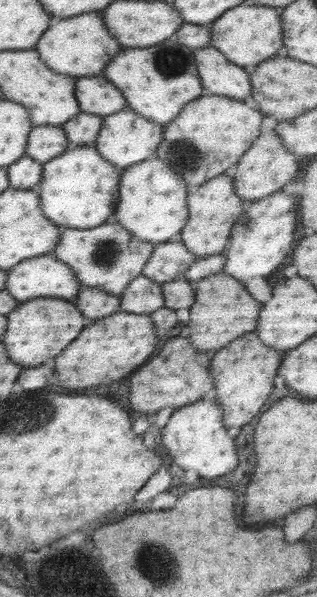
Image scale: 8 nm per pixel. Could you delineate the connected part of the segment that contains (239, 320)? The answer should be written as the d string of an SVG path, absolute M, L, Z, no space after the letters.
M220 272L194 283L195 299L190 307L191 334L187 339L200 351L215 353L239 336L257 327L261 302L255 300L239 280Z

